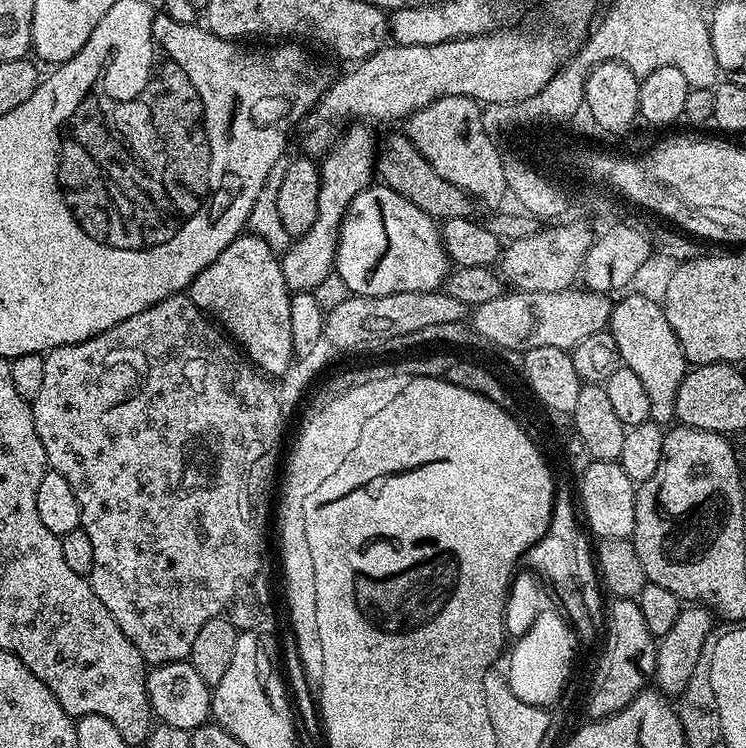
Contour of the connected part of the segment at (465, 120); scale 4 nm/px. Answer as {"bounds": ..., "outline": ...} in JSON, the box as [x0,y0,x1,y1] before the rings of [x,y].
{"bounds":[404,96,508,210],"outline":[[[443,96],[425,108],[422,108],[407,117],[404,132],[414,142],[415,148],[437,171],[446,182],[451,182],[467,192],[479,203],[484,202],[488,210],[499,209],[504,198],[507,199],[508,192],[503,185],[502,169],[500,162],[493,152],[492,145],[487,137],[483,135],[483,107],[479,101],[472,100],[469,96]]]}

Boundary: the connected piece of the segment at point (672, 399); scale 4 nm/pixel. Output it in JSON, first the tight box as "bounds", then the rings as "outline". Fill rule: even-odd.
{"bounds":[610,296,690,426],"outline":[[[648,296],[617,299],[612,310],[610,331],[614,342],[618,342],[623,367],[634,370],[642,386],[646,386],[646,394],[650,394],[650,419],[661,426],[671,425],[676,414],[678,386],[682,386],[682,378],[690,365],[663,307]]]}

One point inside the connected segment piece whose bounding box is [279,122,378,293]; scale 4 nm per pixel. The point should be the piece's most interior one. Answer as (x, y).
(347, 169)

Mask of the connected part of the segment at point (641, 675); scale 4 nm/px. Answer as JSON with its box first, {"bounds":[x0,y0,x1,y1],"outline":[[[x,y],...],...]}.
{"bounds":[588,599,657,720],"outline":[[[613,599],[606,612],[607,624],[612,637],[604,648],[600,669],[596,672],[596,685],[588,700],[588,712],[592,720],[603,720],[605,716],[621,712],[635,696],[649,687],[656,674],[657,641],[650,630],[646,630],[646,618],[642,618],[642,610],[635,600]]]}

